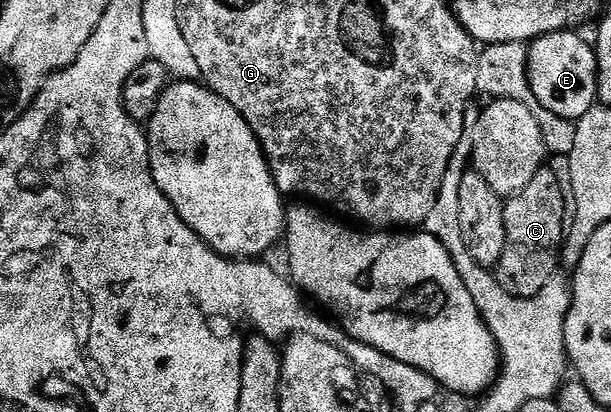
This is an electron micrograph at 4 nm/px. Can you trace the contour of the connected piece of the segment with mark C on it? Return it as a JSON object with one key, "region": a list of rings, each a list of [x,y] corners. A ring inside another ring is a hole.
{"region":[[[544,168],[521,188],[521,192],[510,195],[503,207],[505,216],[505,252],[497,267],[499,282],[513,298],[529,299],[537,296],[549,280],[556,277],[561,266],[565,227],[569,222],[569,198],[565,193],[565,182],[550,168]]]}

